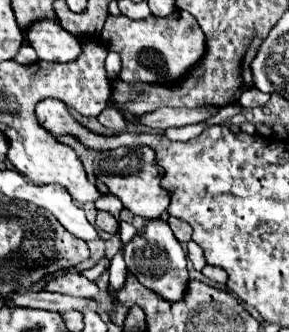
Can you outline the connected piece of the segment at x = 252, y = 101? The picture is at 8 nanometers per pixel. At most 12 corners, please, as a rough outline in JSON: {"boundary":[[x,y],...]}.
{"boundary":[[253,87],[242,93],[244,109],[264,107],[270,94]]}

